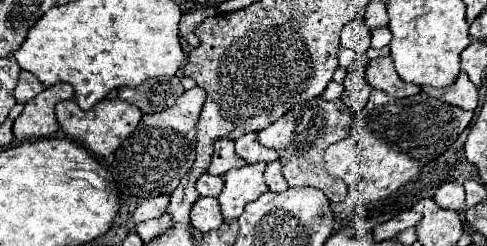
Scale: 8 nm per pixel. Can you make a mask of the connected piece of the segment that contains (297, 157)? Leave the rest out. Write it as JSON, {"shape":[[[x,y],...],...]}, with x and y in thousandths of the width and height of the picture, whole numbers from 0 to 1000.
{"shape":[[[645,398],[608,439],[591,447],[575,488],[530,537],[530,577],[563,602],[583,659],[583,724],[595,756],[641,756],[669,789],[678,821],[702,821],[710,805],[710,748],[690,740],[665,683],[665,618],[674,593],[710,569],[723,537],[727,463],[706,431],[702,407],[661,407]]]}

